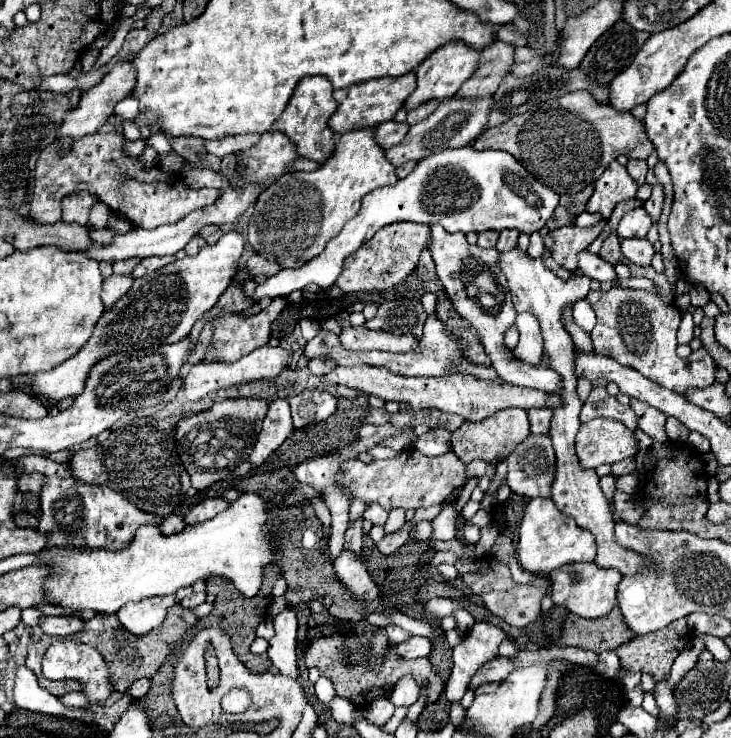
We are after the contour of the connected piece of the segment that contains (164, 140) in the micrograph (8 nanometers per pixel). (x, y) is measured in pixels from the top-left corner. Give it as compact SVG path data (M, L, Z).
M160 131L151 134L146 143L148 146L152 146L158 154L168 153L172 150L169 139Z

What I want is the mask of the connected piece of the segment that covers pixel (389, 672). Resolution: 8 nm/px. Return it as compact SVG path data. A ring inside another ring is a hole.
M332 634L332 636L324 636L324 638L318 638L316 642L312 642L310 648L306 650L306 666L308 668L316 666L322 672L322 676L332 680L338 696L350 700L354 706L360 706L360 708L368 708L374 698L390 696L396 680L400 676L404 676L404 674L412 674L418 684L430 682L428 684L428 702L438 700L438 696L440 696L442 688L444 688L442 678L432 670L432 664L428 662L428 658L420 658L420 660L398 658L398 654L394 654L394 644L388 644L388 648L386 648L382 658L358 658L358 660L352 660L348 656L346 634Z

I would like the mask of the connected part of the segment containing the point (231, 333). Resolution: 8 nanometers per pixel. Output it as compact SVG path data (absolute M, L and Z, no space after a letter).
M274 298L266 310L250 318L244 318L240 312L230 312L218 318L214 324L214 338L210 342L212 352L206 356L206 360L234 362L244 354L268 344L270 324L284 308L284 300L286 298Z

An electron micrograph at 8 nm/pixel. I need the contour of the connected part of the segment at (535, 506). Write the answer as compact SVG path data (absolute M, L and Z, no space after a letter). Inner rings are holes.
M534 498L526 506L524 518L520 522L520 544L518 560L526 572L532 574L550 574L558 566L574 562L592 562L596 558L594 536L588 530L582 530L574 518L562 514L550 498Z

